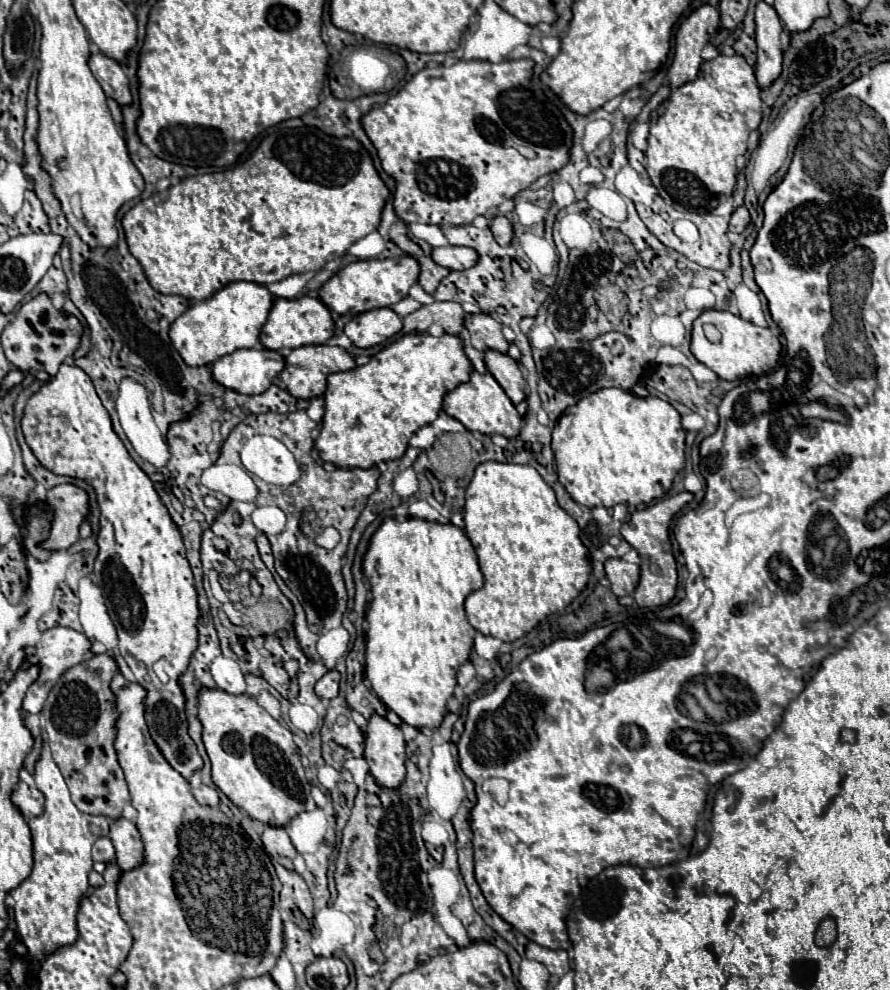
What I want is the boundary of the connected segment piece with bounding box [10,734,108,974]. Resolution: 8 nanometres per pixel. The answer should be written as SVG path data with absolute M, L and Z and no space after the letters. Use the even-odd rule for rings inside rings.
M42 734L42 740L44 744L42 744L42 754L36 762L34 782L36 788L44 794L46 802L44 802L44 812L28 820L34 842L34 868L30 876L10 892L10 896L16 902L14 914L16 914L18 934L30 952L32 974L36 974L36 970L40 968L40 960L44 960L46 954L50 954L58 946L66 946L76 940L78 902L88 888L88 874L92 870L90 850L100 836L108 834L106 816L82 814L72 804L62 772L52 758L46 734Z

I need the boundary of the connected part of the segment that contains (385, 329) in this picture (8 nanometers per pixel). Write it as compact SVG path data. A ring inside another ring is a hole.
M376 308L358 314L344 326L344 334L358 348L370 348L402 330L402 318L390 308Z

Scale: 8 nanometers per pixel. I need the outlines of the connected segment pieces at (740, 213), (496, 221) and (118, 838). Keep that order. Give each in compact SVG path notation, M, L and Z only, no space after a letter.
M740 206L740 208L734 210L734 214L732 214L732 218L730 218L730 230L740 234L740 232L746 228L748 222L750 222L750 214L748 214L748 210L746 210L744 206Z
M494 216L492 222L490 222L490 230L492 230L492 236L494 240L500 244L500 246L508 246L510 240L512 240L512 224L506 216Z
M120 816L114 820L110 824L108 838L116 848L116 864L122 870L132 870L138 862L142 862L142 840L136 826L128 818Z

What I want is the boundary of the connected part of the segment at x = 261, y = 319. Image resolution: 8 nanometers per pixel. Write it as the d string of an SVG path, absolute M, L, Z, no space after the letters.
M232 282L214 296L192 304L170 326L170 340L188 366L208 366L218 358L242 348L254 348L258 334L268 318L272 294L254 282Z

